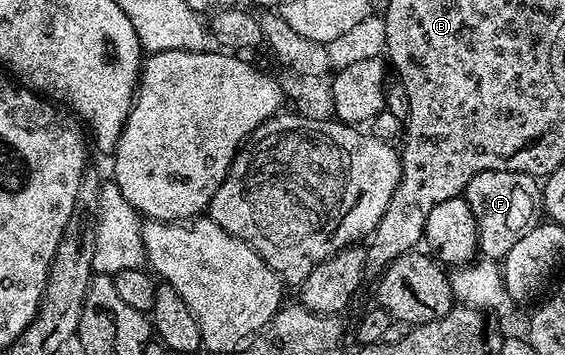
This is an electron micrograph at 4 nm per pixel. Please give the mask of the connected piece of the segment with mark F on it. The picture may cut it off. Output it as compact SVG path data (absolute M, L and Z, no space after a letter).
M515 171L476 173L476 177L468 181L464 198L472 209L472 217L476 217L478 250L493 261L505 259L508 249L514 248L522 238L532 233L544 215L539 180L533 175Z

